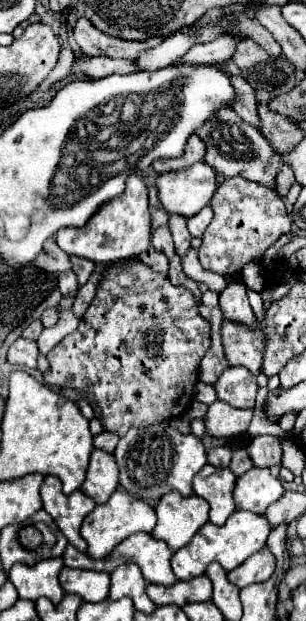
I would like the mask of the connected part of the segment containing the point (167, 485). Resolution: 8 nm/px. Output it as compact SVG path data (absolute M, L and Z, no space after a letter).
M153 423L143 429L133 427L125 437L121 437L113 455L119 467L119 485L143 501L157 501L169 491L191 495L193 475L207 463L201 439L191 433L183 435L169 423Z

